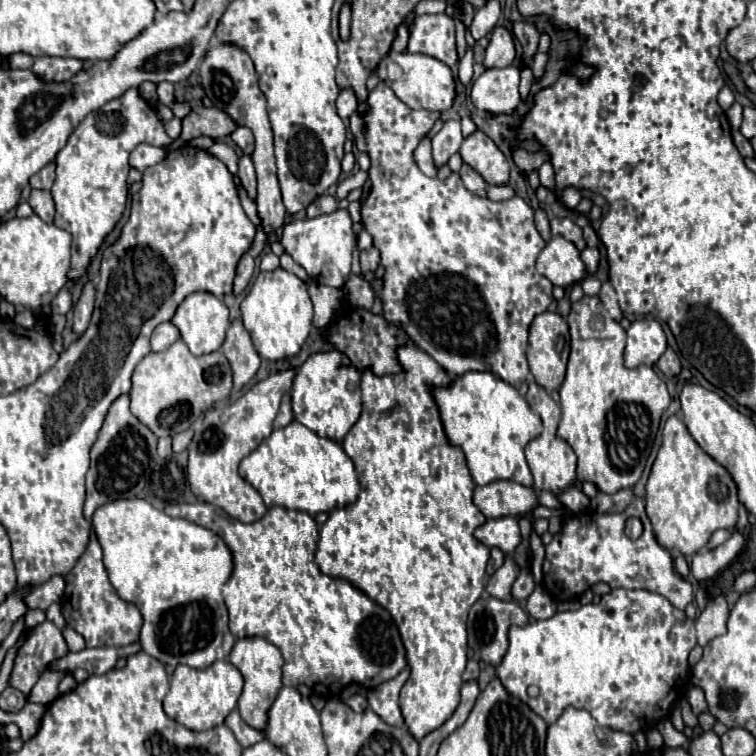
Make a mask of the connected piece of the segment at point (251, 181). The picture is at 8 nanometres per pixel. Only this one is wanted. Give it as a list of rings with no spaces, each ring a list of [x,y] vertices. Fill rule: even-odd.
[[[243,154],[239,158],[239,178],[241,178],[243,188],[249,192],[249,196],[255,198],[255,194],[257,194],[257,180],[255,180],[255,170],[253,170],[251,156],[247,156],[247,154]]]

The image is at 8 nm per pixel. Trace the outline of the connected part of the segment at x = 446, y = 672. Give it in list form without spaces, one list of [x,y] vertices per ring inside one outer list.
[[[407,344],[403,348],[399,348],[399,362],[403,364],[405,372],[403,374],[391,374],[391,376],[375,376],[373,372],[365,370],[361,376],[361,392],[363,392],[363,412],[359,416],[359,420],[355,422],[355,426],[347,432],[345,440],[343,440],[343,450],[345,454],[353,460],[355,464],[355,472],[357,472],[357,480],[361,484],[361,494],[357,498],[357,502],[349,504],[343,510],[335,510],[329,514],[327,522],[323,524],[321,532],[319,532],[319,542],[317,542],[317,550],[315,550],[315,564],[319,566],[319,570],[327,576],[333,578],[343,578],[347,582],[351,582],[355,588],[359,588],[363,594],[367,594],[371,600],[375,600],[377,604],[381,604],[385,610],[389,610],[389,614],[395,618],[403,646],[407,650],[407,664],[409,664],[409,680],[403,684],[401,688],[401,696],[399,696],[399,706],[405,718],[405,726],[409,728],[409,732],[421,740],[421,736],[433,732],[435,728],[439,728],[457,708],[459,704],[459,690],[461,690],[461,674],[465,670],[467,664],[467,630],[465,630],[465,622],[467,622],[467,612],[471,608],[471,604],[481,596],[483,592],[483,578],[485,578],[485,566],[489,560],[489,548],[483,546],[475,536],[475,528],[481,526],[485,522],[485,516],[479,512],[479,508],[473,504],[473,480],[465,462],[465,454],[461,452],[461,448],[451,446],[447,442],[447,436],[443,432],[443,424],[439,418],[439,410],[437,404],[433,400],[431,394],[431,386],[447,386],[451,382],[451,378],[447,376],[447,372],[427,354],[417,350],[415,344]]]

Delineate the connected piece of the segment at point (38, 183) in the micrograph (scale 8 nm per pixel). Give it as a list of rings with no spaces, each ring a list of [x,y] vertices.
[[[49,162],[45,168],[41,168],[35,176],[31,176],[29,184],[31,188],[41,188],[41,190],[49,190],[53,186],[55,180],[55,162]]]

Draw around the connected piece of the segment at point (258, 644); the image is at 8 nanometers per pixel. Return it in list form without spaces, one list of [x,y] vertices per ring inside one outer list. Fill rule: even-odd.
[[[243,638],[237,640],[229,662],[243,674],[243,694],[239,696],[239,714],[241,718],[255,730],[265,730],[267,726],[267,712],[277,698],[277,692],[281,688],[281,666],[283,666],[283,656],[277,646],[269,644],[265,638]]]

